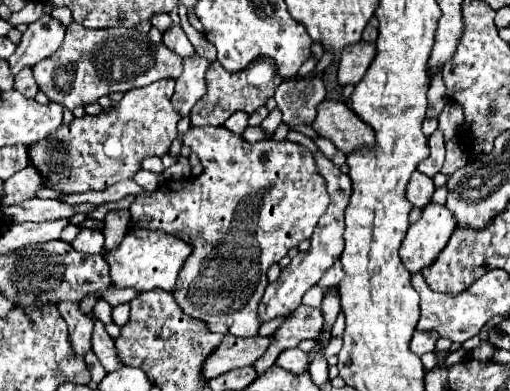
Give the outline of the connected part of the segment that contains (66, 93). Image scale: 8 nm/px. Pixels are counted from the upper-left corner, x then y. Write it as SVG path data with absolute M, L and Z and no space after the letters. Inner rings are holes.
M71 22L59 50L35 64L33 76L39 84L39 90L51 102L65 106L67 110L75 110L85 108L87 104L97 102L101 96L109 96L111 92L131 90L133 80L135 88L141 88L161 78L177 78L181 74L181 64L181 56L175 56L175 52L171 52L165 44L153 44L135 28L91 30L83 28L79 22Z

